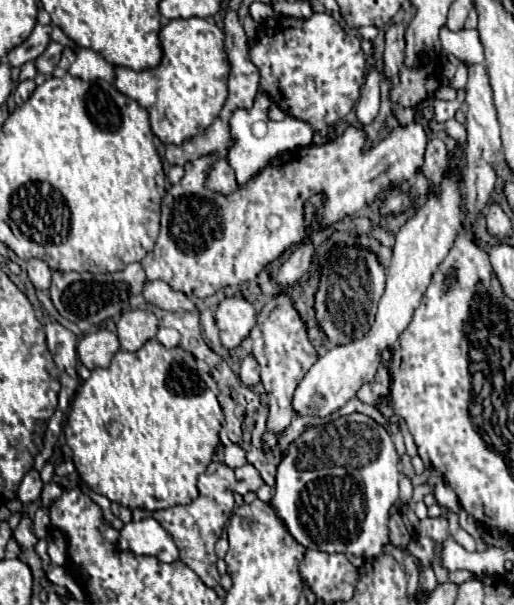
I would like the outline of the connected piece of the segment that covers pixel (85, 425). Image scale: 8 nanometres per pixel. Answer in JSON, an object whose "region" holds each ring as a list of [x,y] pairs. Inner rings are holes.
{"region":[[[149,340],[143,344],[143,348],[139,348],[137,352],[125,352],[125,350],[119,350],[111,362],[109,368],[95,368],[91,372],[91,378],[77,390],[75,394],[69,414],[67,415],[65,424],[65,440],[71,452],[73,452],[73,462],[75,462],[75,468],[81,476],[81,480],[97,494],[101,496],[107,496],[111,502],[117,502],[125,508],[143,508],[143,510],[161,510],[161,508],[171,508],[171,506],[177,506],[177,504],[189,504],[193,502],[199,492],[197,492],[197,478],[199,474],[203,474],[219,446],[219,432],[221,432],[221,406],[217,402],[217,384],[215,380],[199,370],[197,366],[197,360],[183,348],[165,348],[163,344],[159,344],[157,340]]]}

